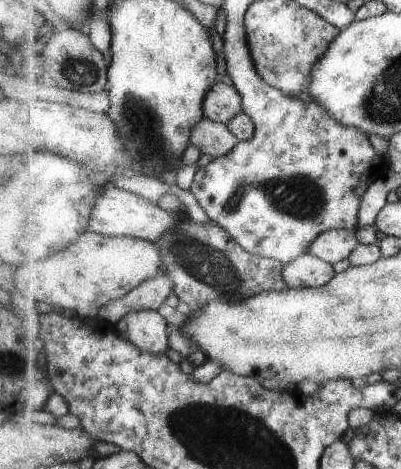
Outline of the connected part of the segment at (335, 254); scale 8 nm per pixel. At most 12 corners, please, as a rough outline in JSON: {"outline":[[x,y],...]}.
{"outline":[[357,229],[322,234],[310,253],[336,265],[360,244]]}

